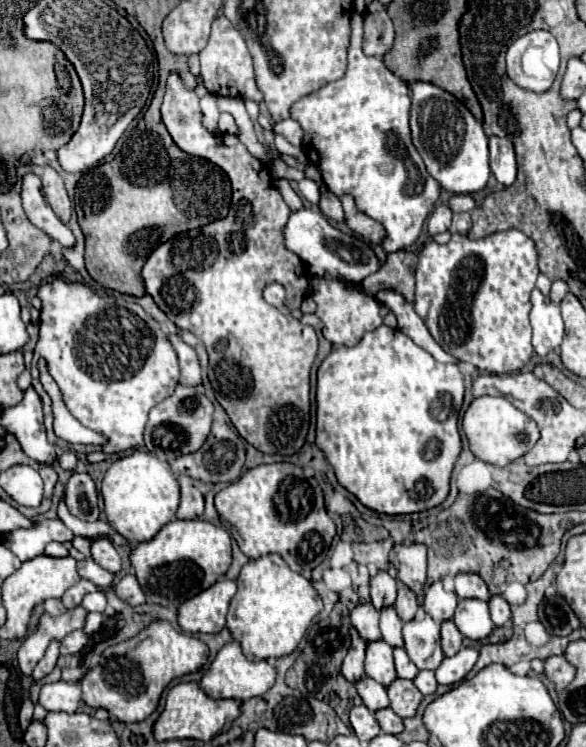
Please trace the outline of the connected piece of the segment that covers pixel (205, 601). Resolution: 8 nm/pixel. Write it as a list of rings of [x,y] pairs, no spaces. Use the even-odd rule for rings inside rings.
[[[218,579],[214,587],[188,599],[178,609],[178,625],[186,633],[220,633],[226,625],[228,605],[236,593],[236,583]]]

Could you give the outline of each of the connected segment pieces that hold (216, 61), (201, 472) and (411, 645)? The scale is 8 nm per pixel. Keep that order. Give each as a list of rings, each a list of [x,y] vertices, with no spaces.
[[[218,15],[212,23],[212,35],[208,39],[208,45],[200,51],[200,77],[204,87],[220,97],[238,97],[238,99],[250,99],[260,103],[262,101],[262,93],[256,87],[254,81],[254,69],[252,69],[252,57],[246,49],[244,37],[240,35],[240,31],[236,27],[232,27],[232,23],[224,17]]]
[[[214,421],[210,439],[194,455],[182,455],[182,457],[178,457],[174,461],[174,465],[172,465],[172,471],[176,475],[188,475],[188,477],[200,479],[204,483],[210,483],[210,481],[212,483],[232,483],[242,473],[244,457],[246,457],[246,449],[244,449],[244,441],[238,435],[238,431],[232,425]]]
[[[420,615],[404,625],[406,653],[418,669],[436,671],[444,659],[440,647],[440,625],[428,615]]]

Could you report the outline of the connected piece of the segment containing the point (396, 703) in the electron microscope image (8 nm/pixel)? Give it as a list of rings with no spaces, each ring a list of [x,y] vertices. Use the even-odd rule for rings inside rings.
[[[396,679],[390,687],[388,687],[388,697],[390,697],[390,707],[392,711],[402,717],[402,719],[408,719],[408,717],[414,717],[416,715],[416,709],[418,705],[422,703],[422,693],[414,687],[412,681],[406,681],[406,679]]]

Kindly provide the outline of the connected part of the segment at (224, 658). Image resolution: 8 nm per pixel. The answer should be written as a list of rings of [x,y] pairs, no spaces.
[[[230,641],[226,643],[216,659],[212,661],[210,669],[206,671],[206,675],[202,677],[200,681],[200,687],[204,689],[204,693],[212,699],[238,699],[238,701],[246,701],[246,699],[252,699],[252,697],[258,697],[258,695],[264,695],[276,681],[276,667],[268,661],[258,661],[258,663],[252,663],[244,657],[242,653],[242,647],[238,641]]]

